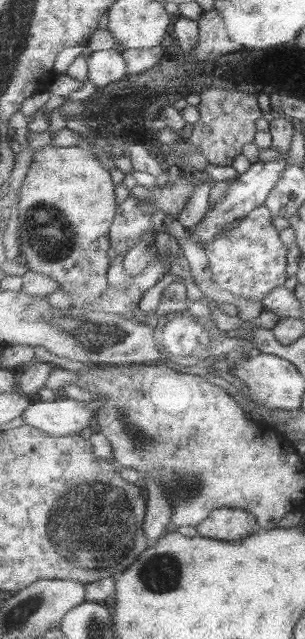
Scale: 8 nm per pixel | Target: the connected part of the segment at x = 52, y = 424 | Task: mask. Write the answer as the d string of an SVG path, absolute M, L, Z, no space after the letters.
M64 398L58 401L40 401L25 411L22 420L54 437L78 434L89 426L97 405Z

